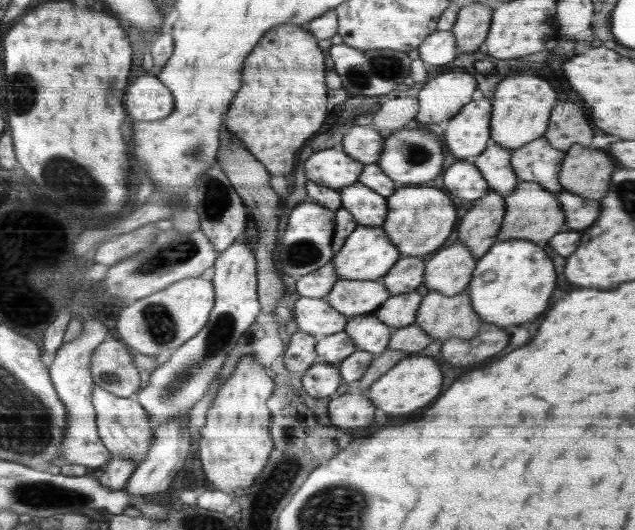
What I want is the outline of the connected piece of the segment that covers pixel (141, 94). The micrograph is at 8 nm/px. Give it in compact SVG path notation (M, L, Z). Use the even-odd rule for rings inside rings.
M151 70L127 90L127 110L135 120L161 121L175 110L175 98L170 87Z

